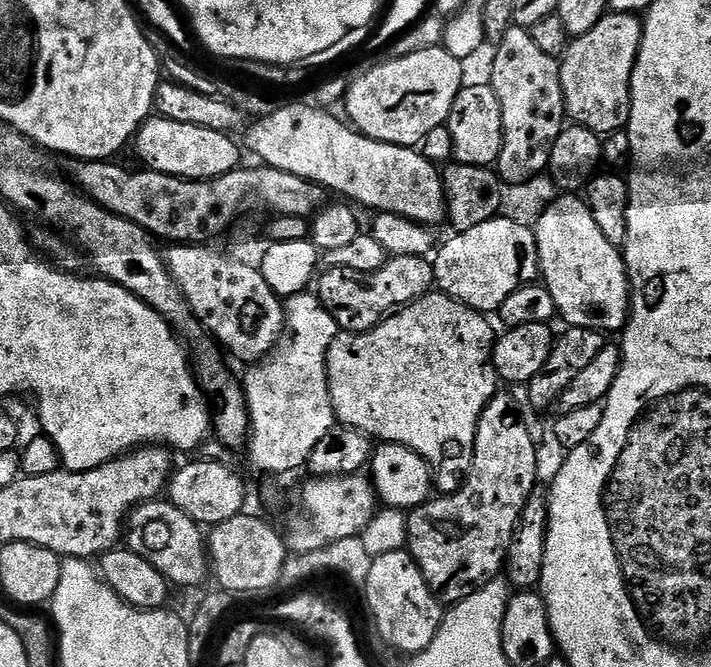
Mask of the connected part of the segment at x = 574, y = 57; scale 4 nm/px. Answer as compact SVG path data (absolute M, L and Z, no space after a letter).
M609 11L589 33L575 37L560 60L564 111L573 125L597 134L623 132L632 109L632 75L644 25L639 15Z

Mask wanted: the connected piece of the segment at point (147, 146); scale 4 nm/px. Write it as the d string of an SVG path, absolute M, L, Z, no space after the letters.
M149 118L134 137L134 148L154 172L181 176L189 180L211 180L237 169L240 150L229 133L191 126L182 122Z

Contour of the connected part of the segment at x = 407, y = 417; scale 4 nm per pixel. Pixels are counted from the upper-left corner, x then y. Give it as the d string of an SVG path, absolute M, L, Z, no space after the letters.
M433 290L422 299L391 313L369 332L344 332L337 336L328 351L328 385L337 421L343 427L357 428L358 431L371 436L373 441L408 447L417 452L422 459L427 460L433 469L439 470L447 460L452 460L456 468L462 467L471 457L472 447L476 445L476 431L478 422L482 418L482 410L486 410L486 406L495 398L498 391L498 377L496 368L492 364L494 335L492 336L492 324L488 320L491 319L485 313L476 312L462 301L455 300L454 297L445 295L439 290Z

